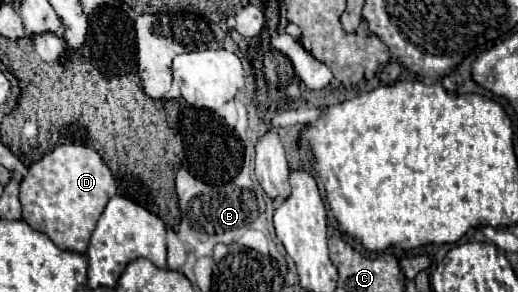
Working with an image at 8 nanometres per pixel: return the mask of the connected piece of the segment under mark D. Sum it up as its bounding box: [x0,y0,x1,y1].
[20,144,116,254]

